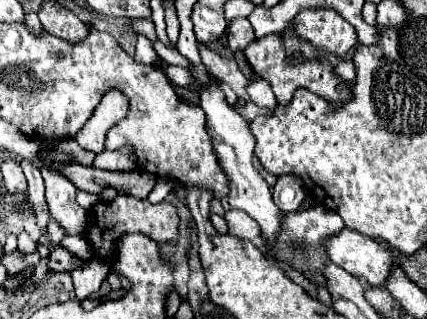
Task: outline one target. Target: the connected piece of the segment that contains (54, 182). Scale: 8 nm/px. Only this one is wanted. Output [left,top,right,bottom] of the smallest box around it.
[41,168,89,235]

